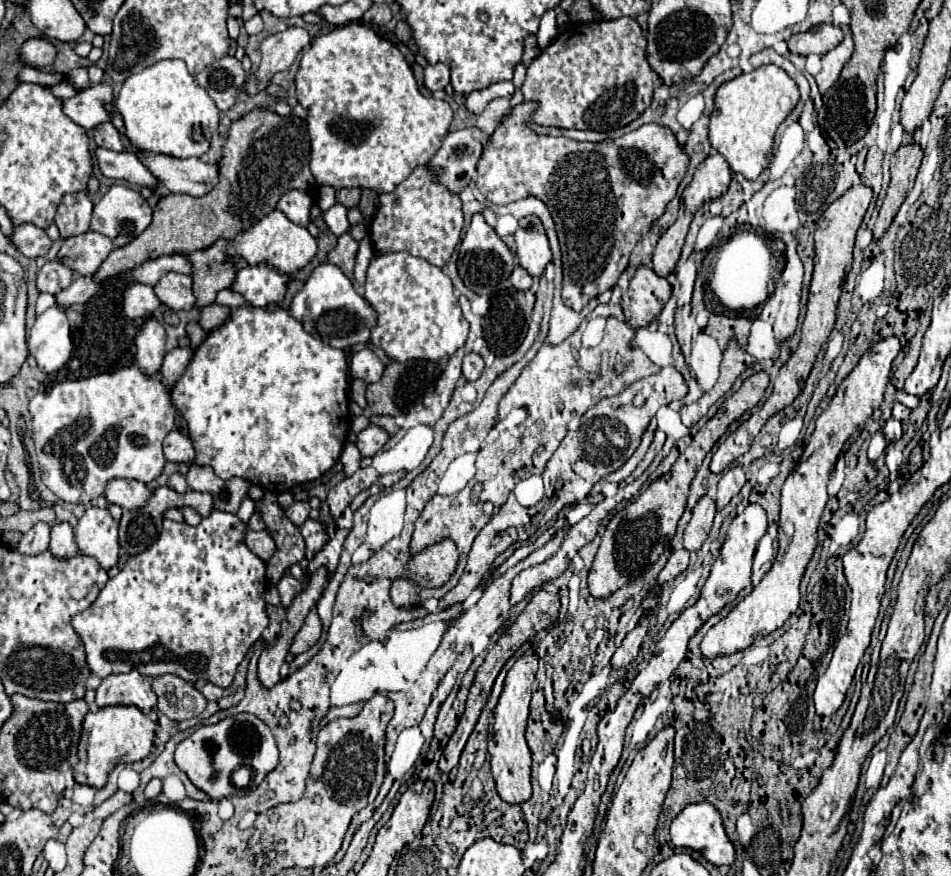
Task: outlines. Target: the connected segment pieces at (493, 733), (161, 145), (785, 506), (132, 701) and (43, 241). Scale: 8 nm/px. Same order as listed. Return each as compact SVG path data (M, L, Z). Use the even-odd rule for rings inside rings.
M523 655L515 661L505 677L505 687L499 697L499 703L493 711L495 725L489 731L489 753L491 753L491 771L497 783L497 793L507 803L525 803L531 797L531 751L525 741L525 727L529 719L531 703L531 685L535 681L535 657Z
M179 59L157 61L141 73L131 75L123 83L115 107L123 115L127 137L137 149L165 153L179 159L201 157L207 153L209 139L219 127L219 111L213 99Z
M887 337L871 347L871 353L865 353L857 367L843 379L837 387L837 393L829 401L827 409L817 419L815 431L799 457L795 469L787 477L781 489L781 519L779 519L779 553L775 557L773 567L761 579L761 583L747 595L739 605L733 607L729 615L725 615L719 623L715 623L701 641L701 653L709 659L719 655L729 655L739 649L749 647L757 637L765 637L777 627L781 627L791 613L799 607L799 583L801 577L813 557L817 547L817 527L821 513L827 505L827 481L835 469L837 457L845 445L845 441L859 429L863 429L865 421L871 413L881 405L885 387L891 375L891 363L901 351L901 343L897 337Z
M137 669L121 675L109 675L97 687L97 707L135 705L143 713L149 713L157 705L157 695L151 689L151 679L141 675Z
M15 225L11 243L29 259L45 255L51 247L51 239L47 237L47 233L35 225Z

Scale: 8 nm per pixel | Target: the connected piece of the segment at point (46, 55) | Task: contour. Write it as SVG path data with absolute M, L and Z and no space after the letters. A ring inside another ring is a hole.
M29 39L21 49L21 61L31 67L43 67L53 63L55 47L45 39Z

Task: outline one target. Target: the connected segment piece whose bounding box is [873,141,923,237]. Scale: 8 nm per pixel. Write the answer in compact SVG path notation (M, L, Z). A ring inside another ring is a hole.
M913 141L901 145L891 155L891 185L889 185L887 197L883 201L883 207L881 207L875 227L873 227L875 237L881 237L889 229L901 203L905 201L907 193L913 189L921 159L923 159L923 149L919 143L913 143Z

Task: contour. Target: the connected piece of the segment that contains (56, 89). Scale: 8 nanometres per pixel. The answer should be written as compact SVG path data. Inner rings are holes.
M61 81L61 83L57 83L57 85L53 85L53 87L49 87L51 89L51 93L55 95L55 97L59 97L59 99L67 99L67 97L73 97L77 91L69 85L69 83L65 83L65 81Z

